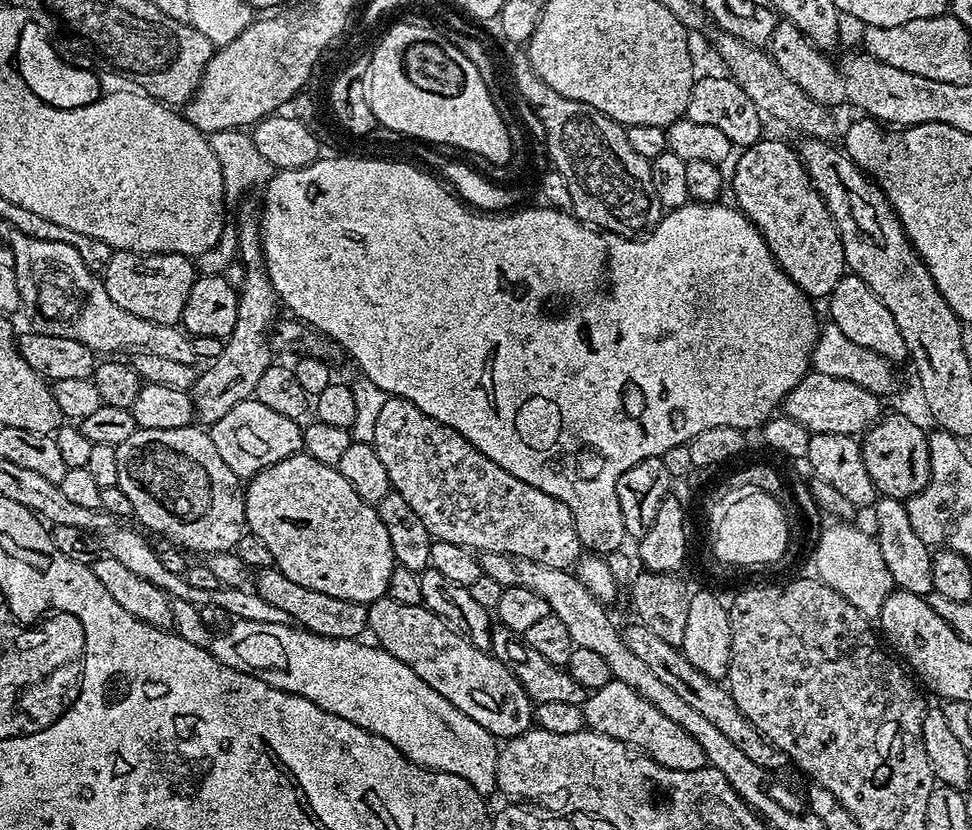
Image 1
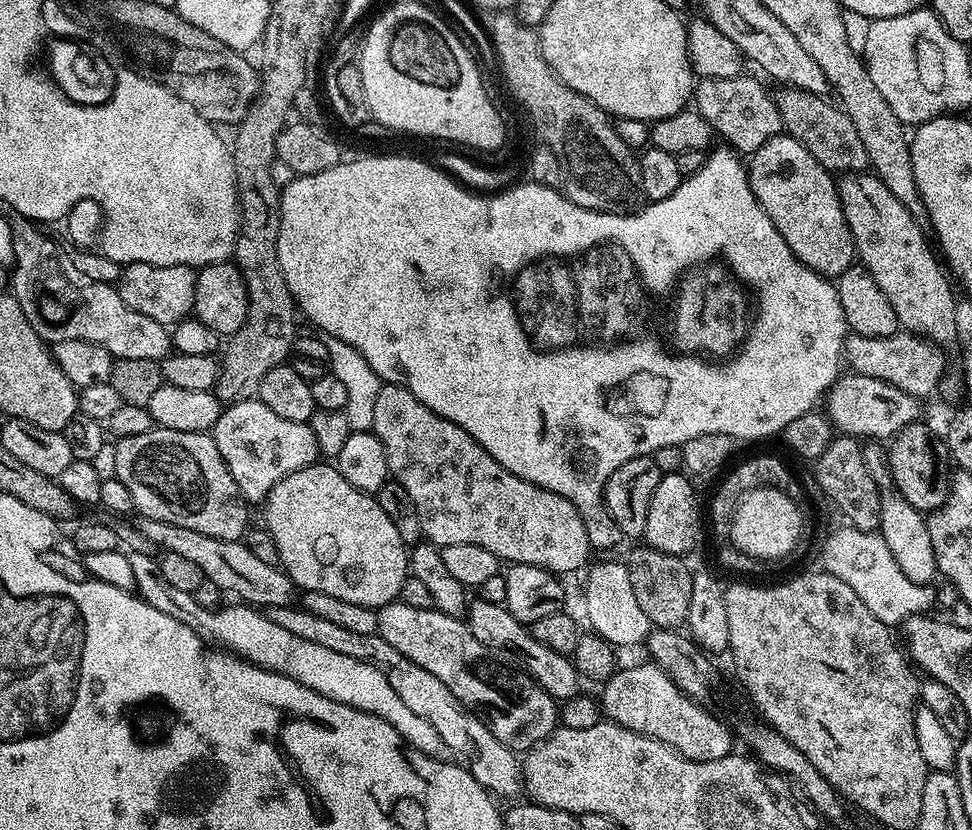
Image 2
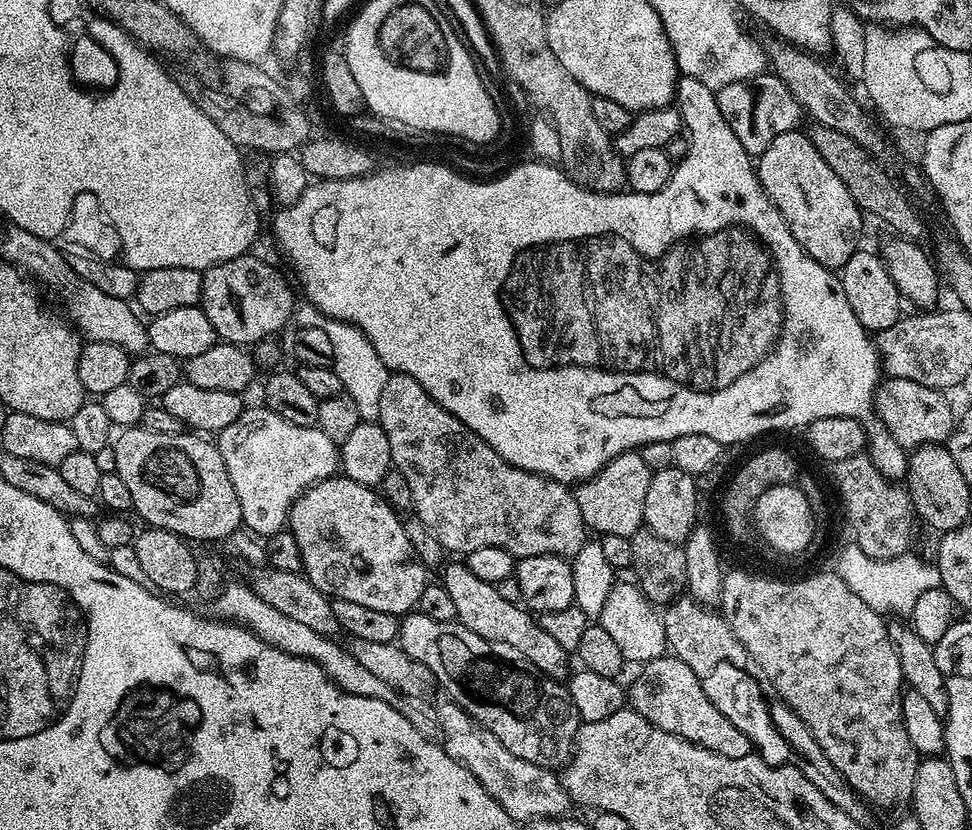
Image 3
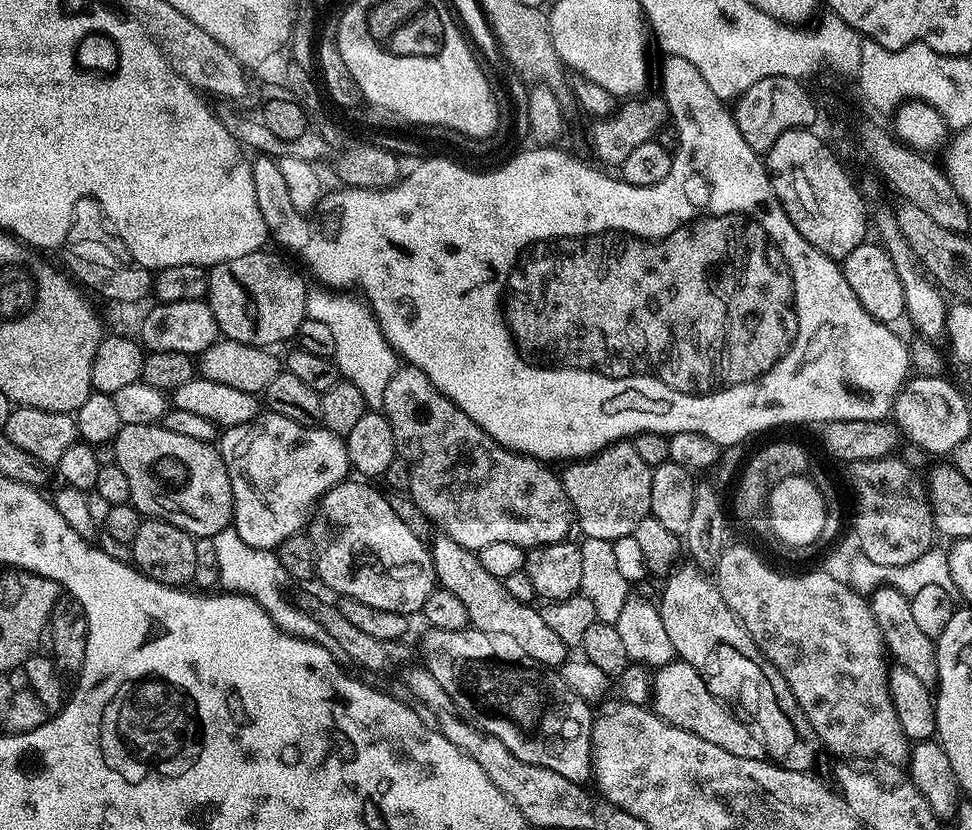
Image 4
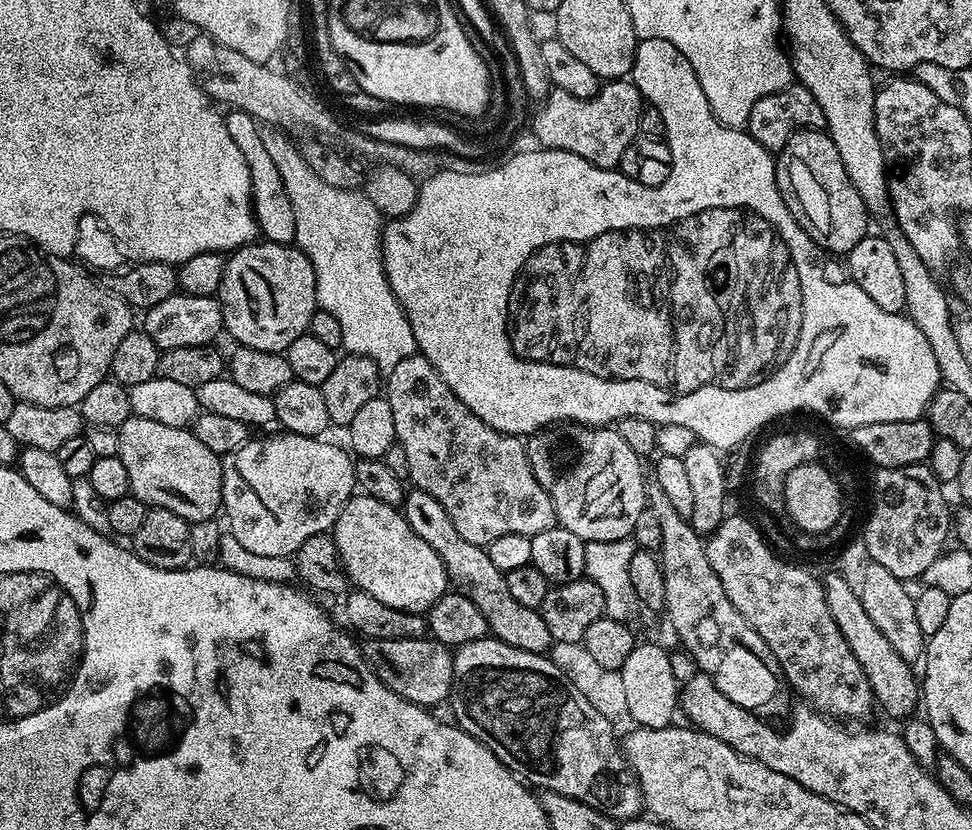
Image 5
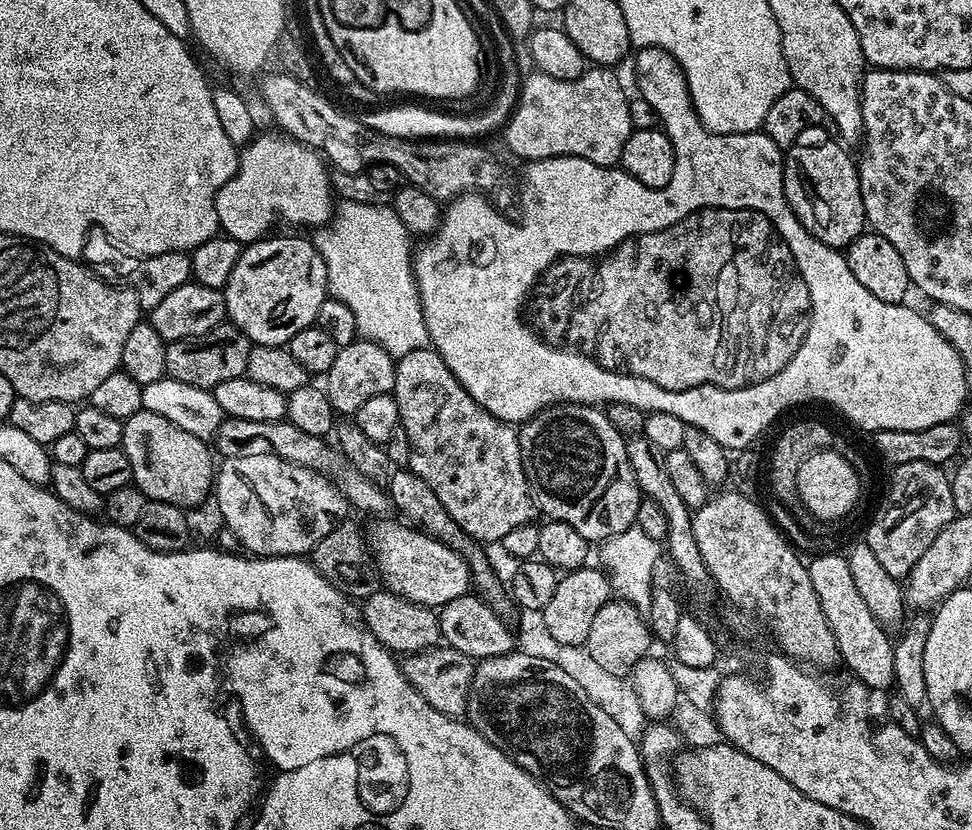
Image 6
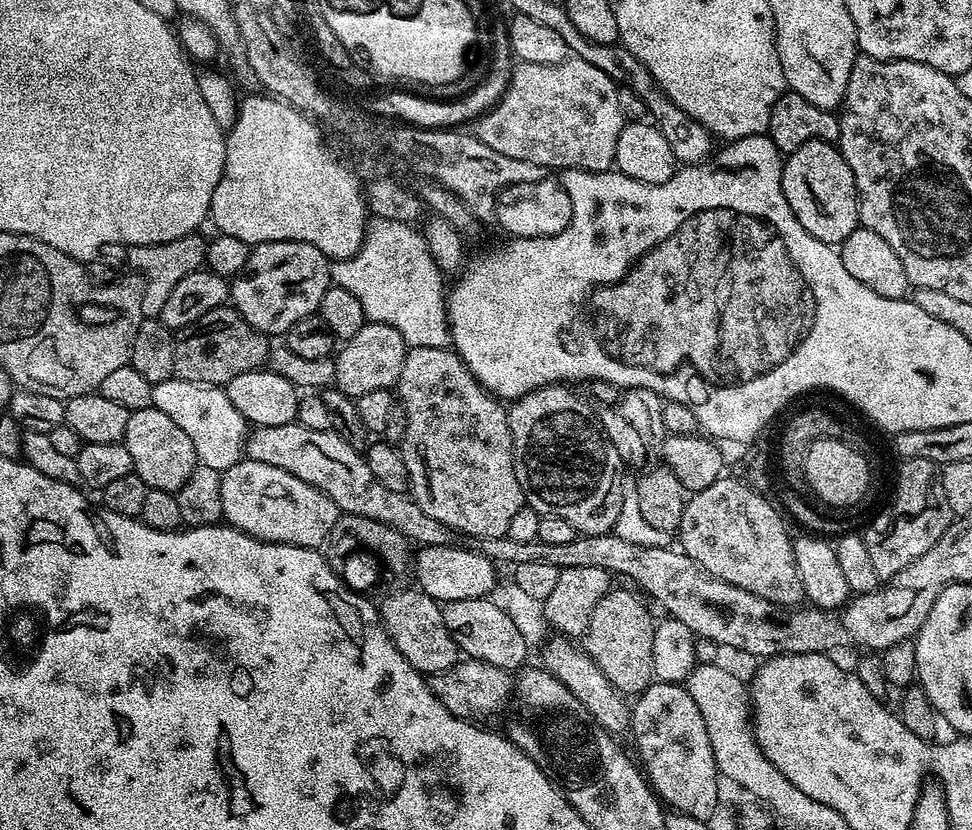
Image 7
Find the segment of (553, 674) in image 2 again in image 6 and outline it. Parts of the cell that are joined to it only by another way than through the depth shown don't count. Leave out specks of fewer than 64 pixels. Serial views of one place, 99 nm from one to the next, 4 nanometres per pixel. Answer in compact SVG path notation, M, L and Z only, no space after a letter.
M405 467L396 468L388 473L386 491L392 500L393 509L397 513L400 511L399 515L409 525L419 528L421 532L425 532L435 540L440 540L446 546L450 546L450 550L454 550L463 558L472 575L471 587L474 589L475 595L479 596L481 600L488 601L493 608L503 609L504 600L500 597L502 585L496 580L494 571L490 568L484 548L476 543L471 536L464 533L458 526L458 522L454 522L454 518L450 518L450 514L446 514L446 508L442 506L442 502L438 502L434 490L430 490L430 486L426 486L426 482L422 482L422 478L418 478L416 472Z

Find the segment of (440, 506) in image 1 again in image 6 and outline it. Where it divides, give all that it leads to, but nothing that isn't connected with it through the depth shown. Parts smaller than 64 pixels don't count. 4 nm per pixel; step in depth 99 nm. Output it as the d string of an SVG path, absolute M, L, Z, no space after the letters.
M429 346L418 350L410 350L410 354L401 356L396 360L396 373L394 374L394 386L391 393L392 397L398 402L400 425L405 428L410 442L409 465L411 471L416 472L418 478L422 478L422 482L426 482L426 486L430 486L430 490L434 490L438 502L442 502L442 506L446 508L446 514L450 514L450 518L454 518L454 522L458 522L458 526L464 533L471 536L474 541L483 542L487 545L506 538L507 532L515 530L517 526L533 523L534 517L532 515L537 515L538 509L536 501L532 499L532 491L528 488L528 479L522 466L520 438L517 429L505 420L494 418L494 414L490 414L490 410L478 406L478 402L474 402L474 398L470 398L470 394L462 386L462 382L458 382L458 378L454 378L450 366L446 366L446 362L436 353L435 348Z

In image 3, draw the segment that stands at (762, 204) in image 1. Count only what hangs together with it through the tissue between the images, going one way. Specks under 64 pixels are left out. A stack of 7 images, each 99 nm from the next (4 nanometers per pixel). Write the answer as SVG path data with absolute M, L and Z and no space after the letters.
M800 130L778 134L778 138L774 138L774 142L770 142L770 146L766 146L766 150L758 158L756 177L760 179L764 193L770 202L774 202L786 226L790 226L790 234L794 234L798 246L802 246L802 250L806 250L806 254L810 254L814 262L833 270L839 270L846 262L850 262L852 255L861 247L860 231L864 228L865 217L854 198L850 198L850 190L842 186L842 178L838 178L838 174L834 174L834 170L826 166L822 154L814 150L811 135L804 133L803 136Z

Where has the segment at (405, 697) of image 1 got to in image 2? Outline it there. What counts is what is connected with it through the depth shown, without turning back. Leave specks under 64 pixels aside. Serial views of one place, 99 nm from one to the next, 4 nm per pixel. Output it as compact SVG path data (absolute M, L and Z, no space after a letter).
M128 552L127 561L140 599L154 606L154 610L170 614L170 618L182 622L182 626L190 626L190 630L201 636L205 644L231 650L243 656L249 664L259 664L261 668L271 672L286 674L286 678L294 678L294 682L302 682L302 686L310 686L310 690L334 702L342 702L346 706L354 706L363 712L382 717L419 752L437 758L449 755L446 742L438 738L438 730L434 730L434 726L430 726L426 718L418 718L418 714L413 714L402 702L402 698L394 694L394 686L390 686L388 676L381 668L358 662L358 658L349 658L346 654L337 654L334 650L326 650L326 646L306 642L306 638L298 638L290 634L290 630L282 630L282 626L278 626L255 606L232 602L229 608L219 606L206 609L195 601L193 593L178 590L164 581L160 576L159 561L153 556Z

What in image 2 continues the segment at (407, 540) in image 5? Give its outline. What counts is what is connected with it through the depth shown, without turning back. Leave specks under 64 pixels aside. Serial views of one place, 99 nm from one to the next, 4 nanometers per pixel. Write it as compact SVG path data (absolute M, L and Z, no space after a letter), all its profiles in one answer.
M317 462L282 478L270 490L268 499L263 501L264 508L263 527L268 529L268 533L274 538L280 554L280 564L289 578L295 582L297 589L304 592L317 592L318 594L330 594L330 598L342 598L342 602L354 602L357 606L366 606L379 610L387 606L388 603L395 601L404 588L404 583L408 581L410 575L410 548L405 544L404 539L394 530L394 522L386 518L386 510L382 510L375 495L358 490L342 478L342 474L335 466L328 462Z

